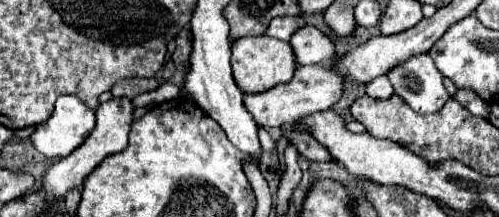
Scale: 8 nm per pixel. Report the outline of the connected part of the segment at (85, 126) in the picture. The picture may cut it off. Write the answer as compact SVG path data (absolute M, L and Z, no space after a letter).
M62 95L56 101L52 117L36 127L30 139L46 157L68 157L92 133L94 123L92 109L72 95Z

